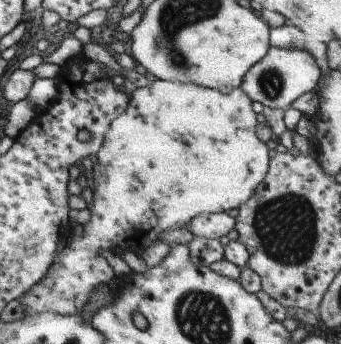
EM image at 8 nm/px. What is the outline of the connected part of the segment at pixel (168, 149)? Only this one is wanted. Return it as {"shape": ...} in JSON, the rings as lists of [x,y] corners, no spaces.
{"shape":[[[158,79],[146,87],[136,87],[130,95],[127,108],[112,122],[99,152],[86,169],[92,181],[94,199],[93,207],[89,209],[91,220],[83,226],[84,236],[73,238],[71,227],[64,228],[48,274],[20,298],[25,315],[49,311],[60,315],[81,313],[91,290],[101,283],[107,284],[115,276],[99,250],[140,254],[147,246],[159,242],[167,229],[186,226],[193,217],[202,214],[225,213],[238,208],[266,177],[269,149],[255,135],[257,114],[253,111],[253,101],[241,87],[223,94],[220,90],[193,83]]]}

